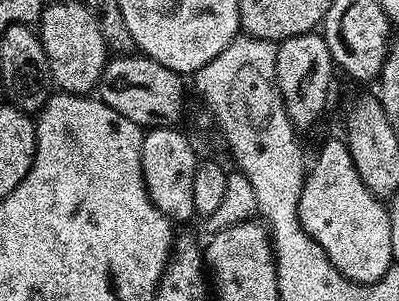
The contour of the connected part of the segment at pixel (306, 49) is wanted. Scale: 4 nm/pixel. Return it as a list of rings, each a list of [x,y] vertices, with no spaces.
[[[308,31],[299,37],[282,39],[277,43],[277,60],[275,61],[275,73],[277,74],[277,88],[283,97],[283,105],[287,109],[287,117],[293,122],[294,128],[313,127],[317,118],[325,111],[325,102],[329,99],[329,86],[333,83],[333,71],[335,64],[331,53],[327,49],[327,41],[324,34],[317,31]]]

